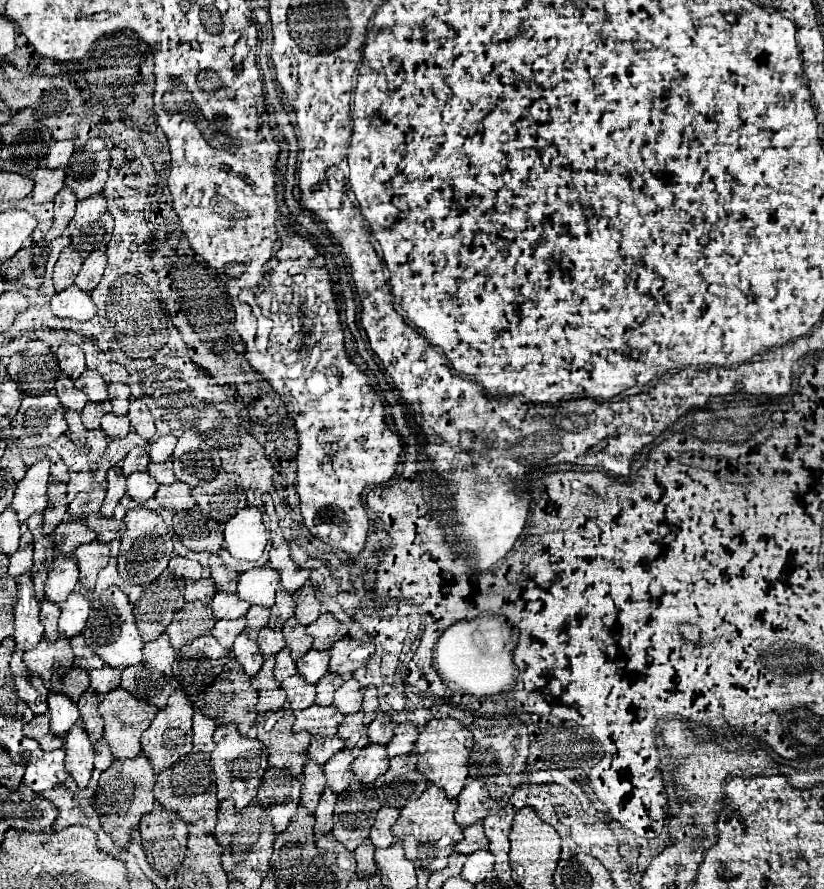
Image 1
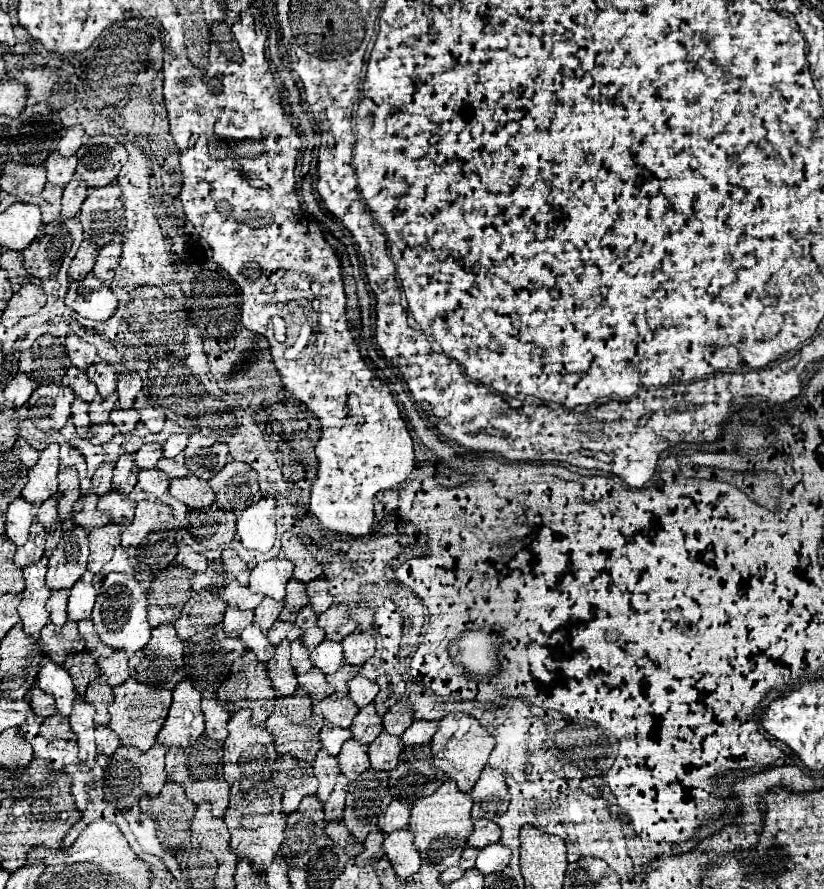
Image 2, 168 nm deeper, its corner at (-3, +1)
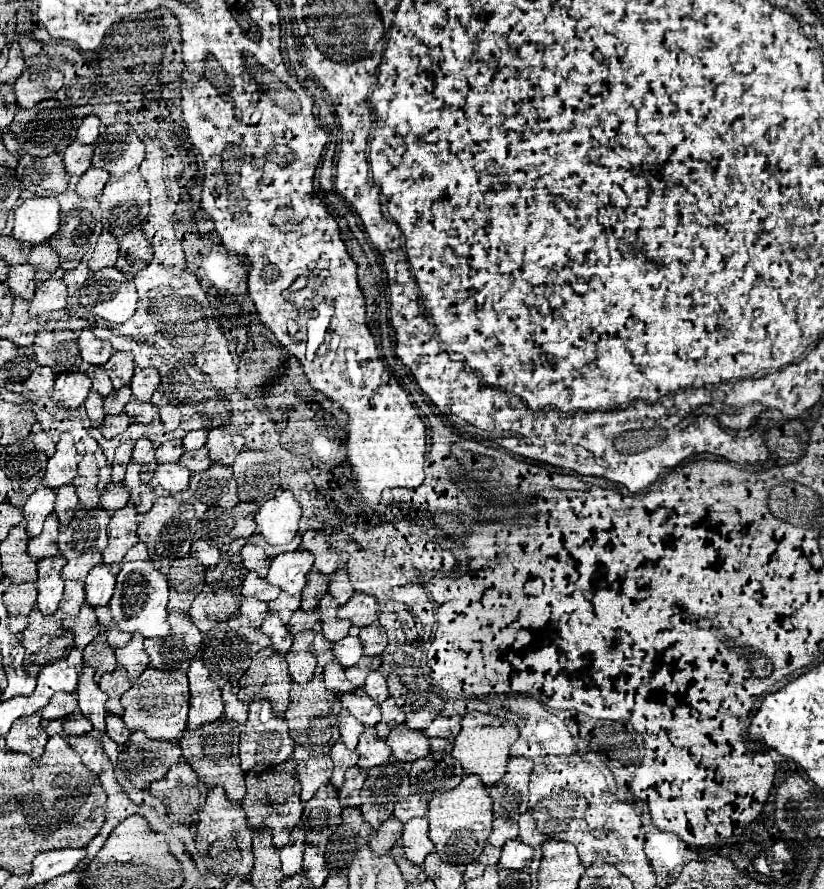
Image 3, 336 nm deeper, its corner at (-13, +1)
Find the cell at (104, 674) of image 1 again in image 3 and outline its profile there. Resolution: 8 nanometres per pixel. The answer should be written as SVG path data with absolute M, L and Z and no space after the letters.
M131 637L127 647L115 651L115 659L121 667L127 669L127 675L131 677L131 681L135 681L147 669L147 663L149 663L147 653L143 649L143 637Z

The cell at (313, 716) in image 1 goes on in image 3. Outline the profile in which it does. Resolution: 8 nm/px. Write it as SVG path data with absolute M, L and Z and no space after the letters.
M343 693L337 699L363 725L377 725L379 723L379 717L381 717L379 705L375 701L371 701L367 695L359 693L359 697L357 697L355 693Z

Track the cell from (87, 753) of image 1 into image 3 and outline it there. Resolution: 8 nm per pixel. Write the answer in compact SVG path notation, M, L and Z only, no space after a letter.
M81 667L77 697L79 697L81 713L91 721L91 725L95 729L105 731L105 715L107 715L105 713L105 701L107 701L107 695L93 681L93 669L89 669L89 667Z

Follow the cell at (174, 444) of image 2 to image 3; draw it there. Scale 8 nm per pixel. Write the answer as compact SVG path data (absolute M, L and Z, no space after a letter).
M197 429L197 431L191 431L183 437L183 449L185 451L193 451L193 449L199 449L205 445L205 439L207 439L207 431L205 429Z

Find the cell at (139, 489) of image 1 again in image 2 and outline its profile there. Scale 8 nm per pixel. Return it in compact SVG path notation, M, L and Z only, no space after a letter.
M143 469L143 471L139 471L137 479L139 479L137 485L145 493L151 493L151 495L157 495L157 497L163 495L169 489L169 483L171 483L171 477L161 469Z

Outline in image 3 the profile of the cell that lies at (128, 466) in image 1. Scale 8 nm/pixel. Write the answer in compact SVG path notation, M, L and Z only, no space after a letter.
M179 439L167 441L167 443L163 443L163 445L159 445L155 449L157 463L177 463L181 455L183 455L183 447L181 447L181 441Z

